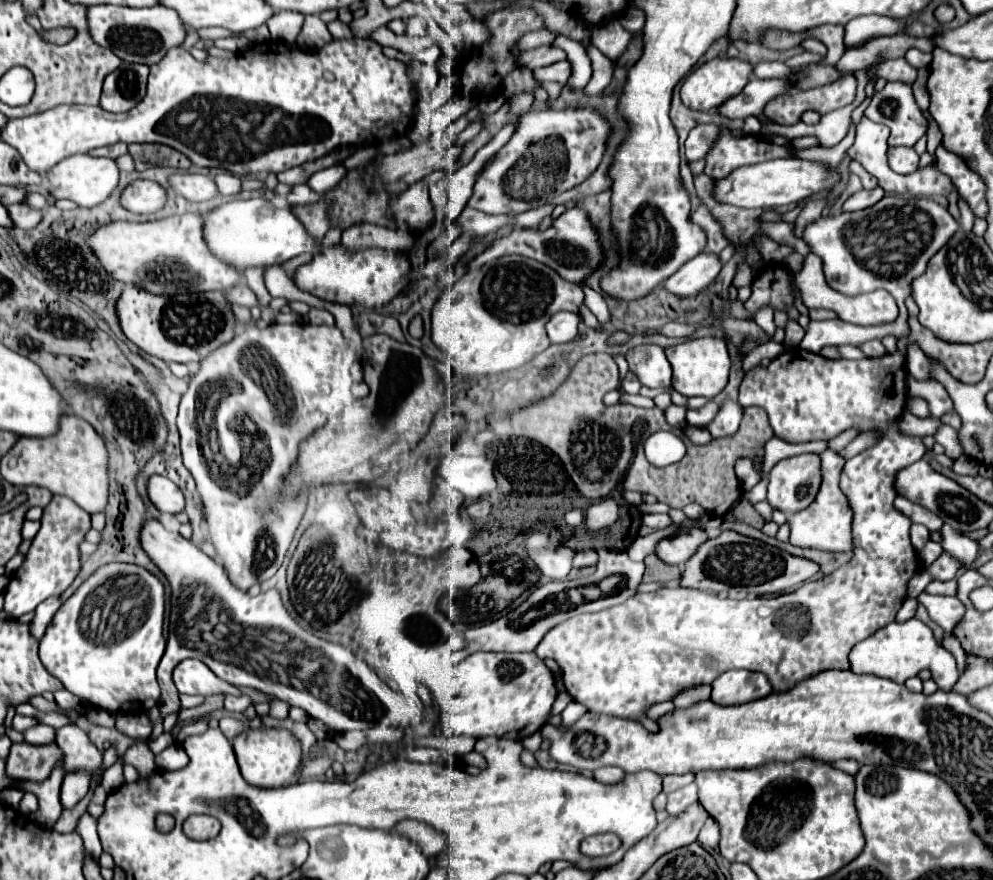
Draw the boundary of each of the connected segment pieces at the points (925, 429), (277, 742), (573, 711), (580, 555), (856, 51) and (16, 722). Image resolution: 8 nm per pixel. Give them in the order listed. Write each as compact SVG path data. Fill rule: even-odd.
M908 410L902 412L902 416L898 418L898 428L900 432L904 434L910 434L910 436L932 436L940 426L940 420L934 418L934 420L926 420L926 418L916 418L914 414L910 414Z
M264 728L264 730L248 730L234 738L234 752L244 780L258 788L280 788L286 784L296 784L298 764L302 760L300 742L282 728Z
M573 700L567 705L566 710L562 712L562 724L568 726L570 722L576 722L584 712L586 712L586 708Z
M584 548L584 550L576 552L576 554L574 554L574 558L577 559L577 564L573 564L574 568L595 566L598 562L598 554L596 550L592 550L592 548Z
M898 34L898 36L880 36L874 38L866 44L860 44L856 48L850 48L844 58L836 64L838 72L842 74L852 74L854 70L862 70L864 66L872 66L874 62L888 62L896 58L904 58L908 48L918 48L925 52L932 52L933 41L930 37L908 36L908 34Z
M16 714L16 716L14 716L14 720L12 720L12 728L14 728L14 730L18 730L18 732L28 730L30 726L36 726L36 724L38 724L38 720L36 720L36 718L20 716L20 714Z

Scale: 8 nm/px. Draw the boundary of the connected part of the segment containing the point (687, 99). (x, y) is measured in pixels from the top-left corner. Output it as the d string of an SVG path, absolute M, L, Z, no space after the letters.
M714 58L714 60L708 60L706 64L694 68L686 80L682 82L682 88L680 88L680 96L682 96L682 102L684 106L688 106L690 110L698 110L698 112L710 112L710 110L716 110L720 108L726 100L738 96L744 86L750 82L752 78L752 72L754 72L754 66L746 60L740 60L740 58Z

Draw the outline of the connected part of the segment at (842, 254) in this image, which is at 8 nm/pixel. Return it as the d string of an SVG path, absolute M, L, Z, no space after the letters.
M886 194L880 202L876 202L874 206L870 206L866 210L842 212L838 216L818 218L818 220L806 224L802 238L810 246L810 250L822 258L826 280L834 290L838 290L846 296L858 296L864 292L884 288L894 296L894 300L900 308L898 318L892 324L888 324L888 334L826 334L826 336L818 334L818 338L816 338L820 342L818 346L842 346L842 344L860 346L870 340L884 340L886 336L894 336L896 340L906 338L910 334L908 332L910 326L908 326L908 312L906 312L904 300L910 296L910 282L926 270L926 262L948 242L948 238L956 230L958 230L958 222L938 202L934 202L930 198L910 198L910 196L906 198L906 196L896 196L896 194Z

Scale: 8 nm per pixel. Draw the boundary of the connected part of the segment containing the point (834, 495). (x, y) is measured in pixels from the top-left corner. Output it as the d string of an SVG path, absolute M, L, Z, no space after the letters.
M826 450L820 454L822 458L822 472L824 472L824 480L818 492L818 498L814 500L814 504L810 504L806 510L796 512L792 518L788 518L790 522L790 542L796 546L804 546L804 548L818 548L818 550L830 550L830 552L844 552L844 550L852 550L852 518L854 512L848 504L848 498L842 494L840 490L840 474L844 468L844 458L834 452L834 450Z

